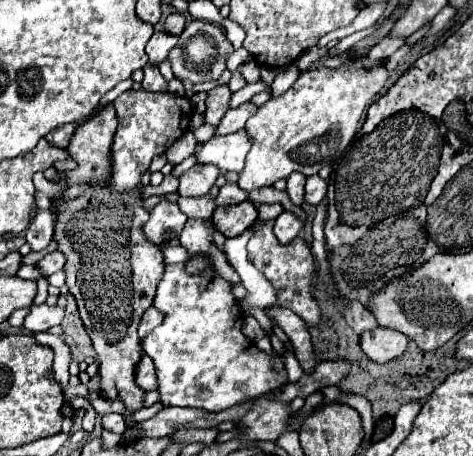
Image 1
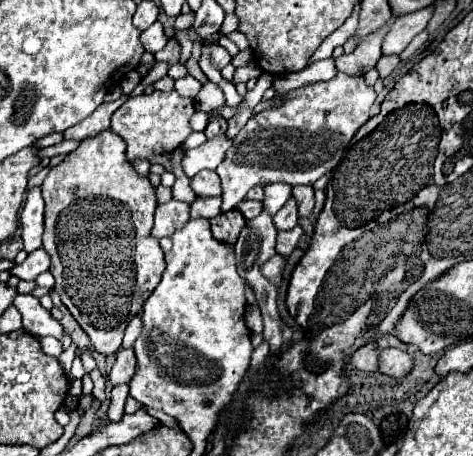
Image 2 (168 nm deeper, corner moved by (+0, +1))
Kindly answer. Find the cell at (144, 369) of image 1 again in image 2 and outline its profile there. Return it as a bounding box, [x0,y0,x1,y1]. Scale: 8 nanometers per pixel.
[108,349,136,385]

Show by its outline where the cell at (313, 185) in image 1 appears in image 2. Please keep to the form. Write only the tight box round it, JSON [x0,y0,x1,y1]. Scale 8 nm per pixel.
[292,185,314,217]

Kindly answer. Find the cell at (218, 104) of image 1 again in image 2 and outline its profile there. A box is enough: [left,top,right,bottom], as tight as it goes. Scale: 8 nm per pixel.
[206,113,228,139]

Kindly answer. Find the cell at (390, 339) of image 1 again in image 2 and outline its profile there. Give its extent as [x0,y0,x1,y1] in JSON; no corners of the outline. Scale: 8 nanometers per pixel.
[378,347,412,379]

